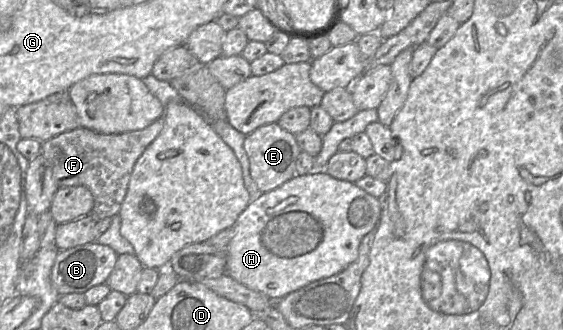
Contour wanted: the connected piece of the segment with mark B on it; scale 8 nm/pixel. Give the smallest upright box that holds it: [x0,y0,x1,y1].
[51,242,118,294]

